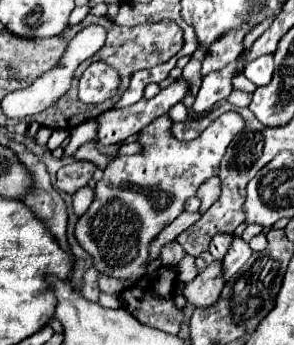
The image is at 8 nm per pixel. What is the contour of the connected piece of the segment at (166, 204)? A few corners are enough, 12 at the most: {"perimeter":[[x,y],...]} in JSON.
{"perimeter":[[168,115],[96,183],[76,239],[108,277],[142,279],[156,235],[220,173],[244,129],[192,141]]}

